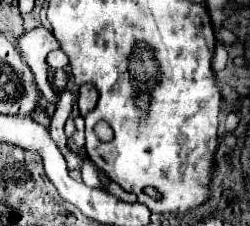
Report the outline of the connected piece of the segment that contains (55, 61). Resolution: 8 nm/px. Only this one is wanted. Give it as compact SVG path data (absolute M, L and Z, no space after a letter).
M53 50L53 52L47 54L47 64L49 64L51 68L65 68L67 62L69 62L69 60L67 60L67 56L65 56L63 50Z

